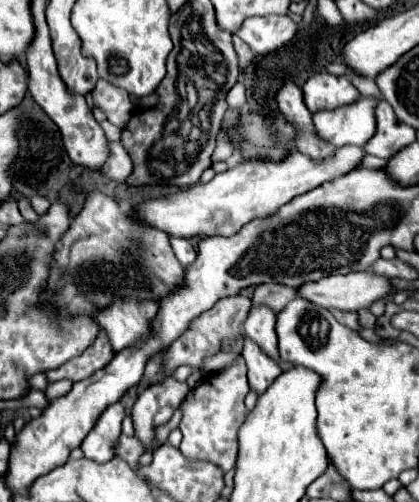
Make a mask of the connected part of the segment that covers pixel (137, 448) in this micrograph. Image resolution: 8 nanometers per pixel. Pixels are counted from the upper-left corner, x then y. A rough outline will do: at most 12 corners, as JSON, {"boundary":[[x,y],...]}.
{"boundary":[[121,435],[117,455],[137,471],[145,447],[137,437]]}

